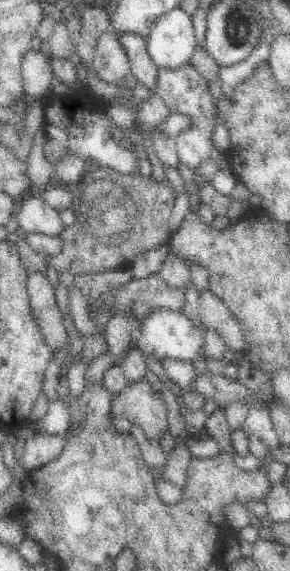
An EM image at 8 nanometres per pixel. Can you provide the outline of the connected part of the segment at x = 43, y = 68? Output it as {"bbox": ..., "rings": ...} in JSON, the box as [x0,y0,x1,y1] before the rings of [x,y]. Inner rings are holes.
{"bbox":[20,49,52,100],"rings":[[[30,49],[22,55],[20,78],[24,94],[41,100],[42,94],[51,84],[52,68],[48,64],[46,55],[40,49]]]}

